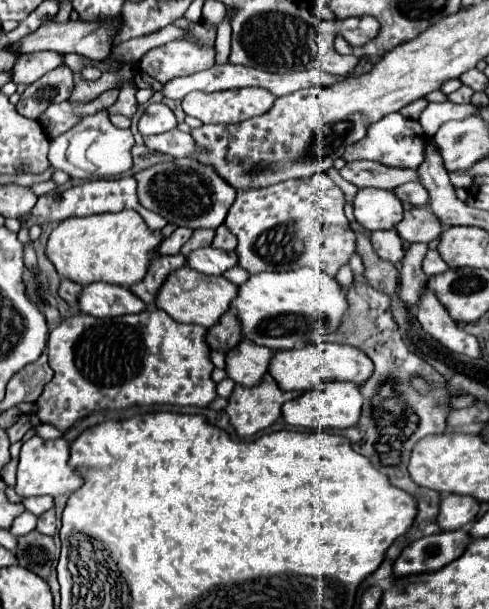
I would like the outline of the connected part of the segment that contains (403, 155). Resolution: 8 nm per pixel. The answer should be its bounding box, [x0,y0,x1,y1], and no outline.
[344,113,424,169]

